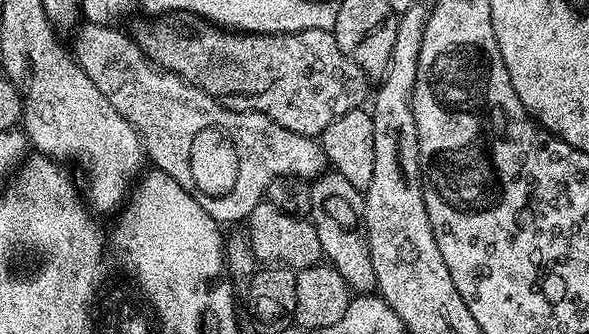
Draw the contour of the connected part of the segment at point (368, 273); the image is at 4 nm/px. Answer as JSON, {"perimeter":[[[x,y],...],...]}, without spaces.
{"perimeter":[[[334,171],[322,174],[311,185],[310,222],[321,239],[323,257],[345,279],[348,289],[355,295],[371,295],[377,290],[377,275],[373,271],[373,255],[369,251],[364,194],[345,175]]]}

